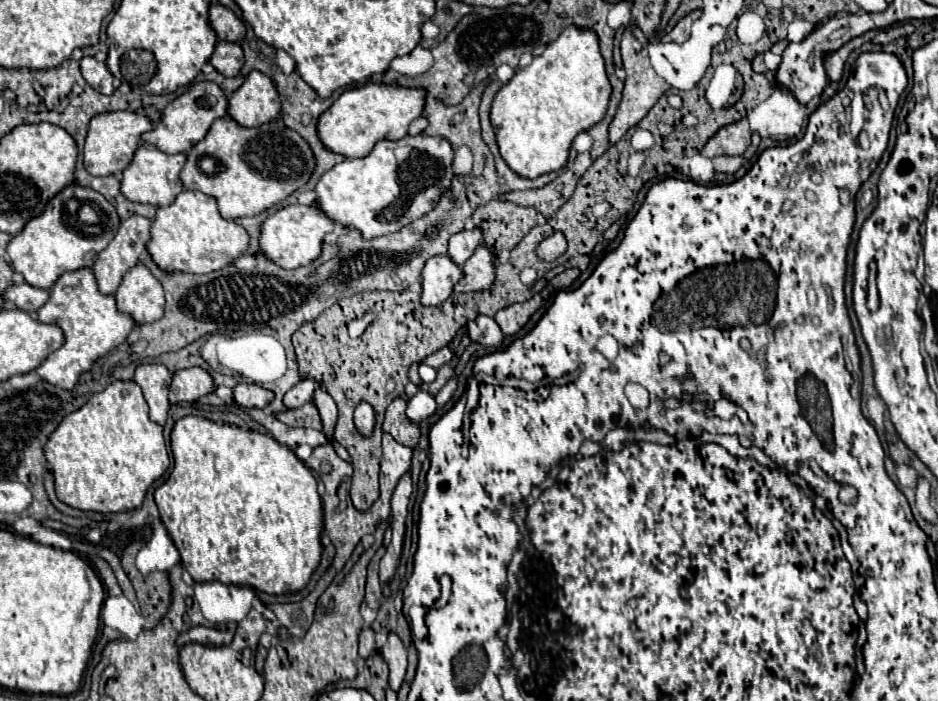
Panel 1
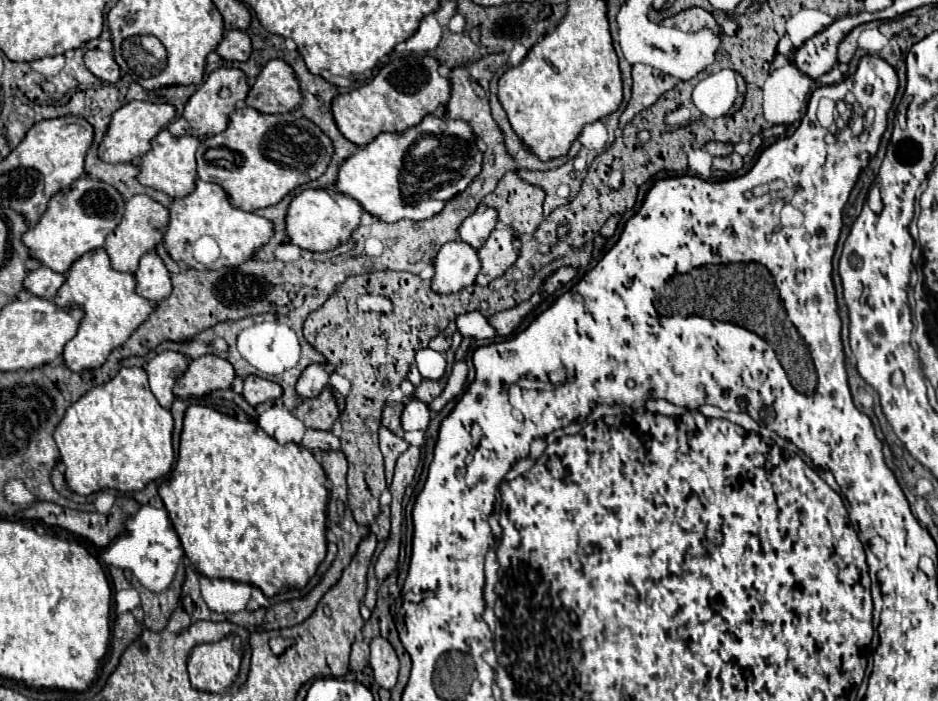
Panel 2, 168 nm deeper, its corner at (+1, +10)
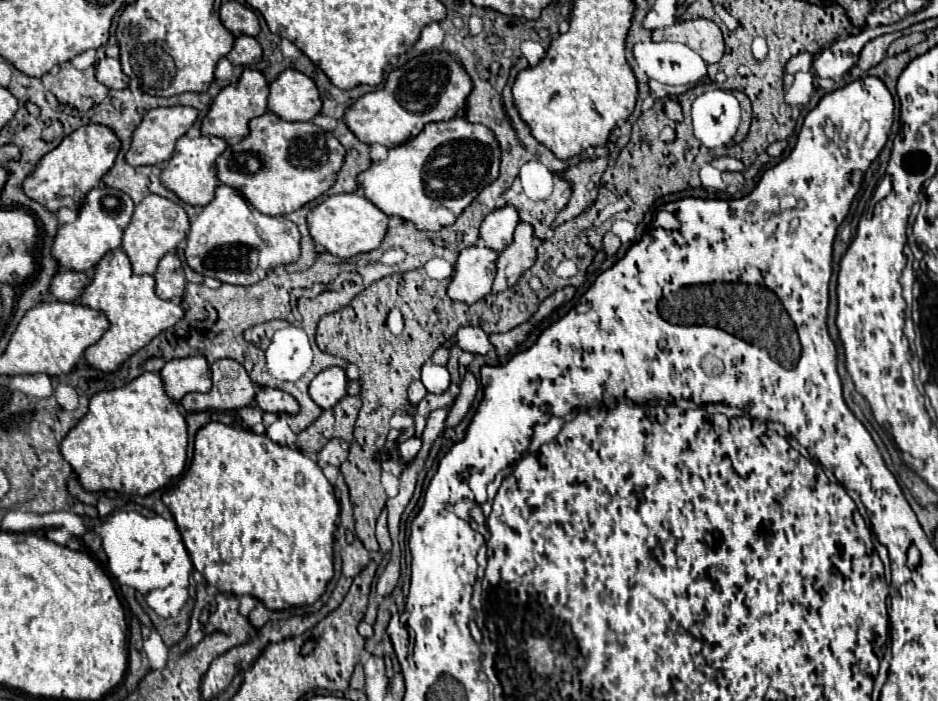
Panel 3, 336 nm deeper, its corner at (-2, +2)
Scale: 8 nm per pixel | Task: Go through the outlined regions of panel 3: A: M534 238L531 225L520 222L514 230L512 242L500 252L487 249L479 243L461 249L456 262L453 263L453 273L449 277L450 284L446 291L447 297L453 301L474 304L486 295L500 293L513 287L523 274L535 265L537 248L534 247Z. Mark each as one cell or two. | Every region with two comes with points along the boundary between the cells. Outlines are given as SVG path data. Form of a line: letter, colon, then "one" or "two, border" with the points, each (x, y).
A: two, border (497, 252), (494, 261), (491, 293)

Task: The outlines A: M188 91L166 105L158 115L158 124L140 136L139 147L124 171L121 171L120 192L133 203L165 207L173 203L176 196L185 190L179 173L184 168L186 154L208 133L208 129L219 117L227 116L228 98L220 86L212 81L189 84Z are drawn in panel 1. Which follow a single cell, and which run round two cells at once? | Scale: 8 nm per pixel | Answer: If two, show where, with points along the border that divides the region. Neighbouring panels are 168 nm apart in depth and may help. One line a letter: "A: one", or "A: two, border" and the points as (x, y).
A: two, border (140, 143), (156, 146), (168, 153), (184, 153)

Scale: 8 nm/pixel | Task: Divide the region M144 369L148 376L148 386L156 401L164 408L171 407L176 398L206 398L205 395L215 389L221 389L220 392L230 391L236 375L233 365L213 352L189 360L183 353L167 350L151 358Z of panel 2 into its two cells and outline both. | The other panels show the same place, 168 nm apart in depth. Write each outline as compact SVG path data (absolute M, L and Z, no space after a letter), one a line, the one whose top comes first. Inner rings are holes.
M163 351L148 361L144 369L148 376L150 386L156 401L164 408L169 408L176 399L173 386L187 372L191 360L183 353L176 351Z
M210 352L191 360L187 372L173 386L173 394L175 398L206 398L215 389L230 391L235 375L227 359Z

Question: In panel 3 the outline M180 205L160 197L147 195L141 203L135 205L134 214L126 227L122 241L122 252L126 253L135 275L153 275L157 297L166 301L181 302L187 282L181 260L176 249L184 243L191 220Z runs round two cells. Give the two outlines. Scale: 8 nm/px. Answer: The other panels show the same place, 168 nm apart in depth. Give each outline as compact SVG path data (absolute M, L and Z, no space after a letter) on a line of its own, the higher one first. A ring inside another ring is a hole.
M147 195L135 205L134 214L121 241L122 252L128 256L135 275L153 275L163 255L176 253L189 231L191 220L188 218L184 208L159 195Z
M166 253L160 258L158 268L153 273L155 279L155 292L157 297L166 301L181 302L187 282L179 257Z

